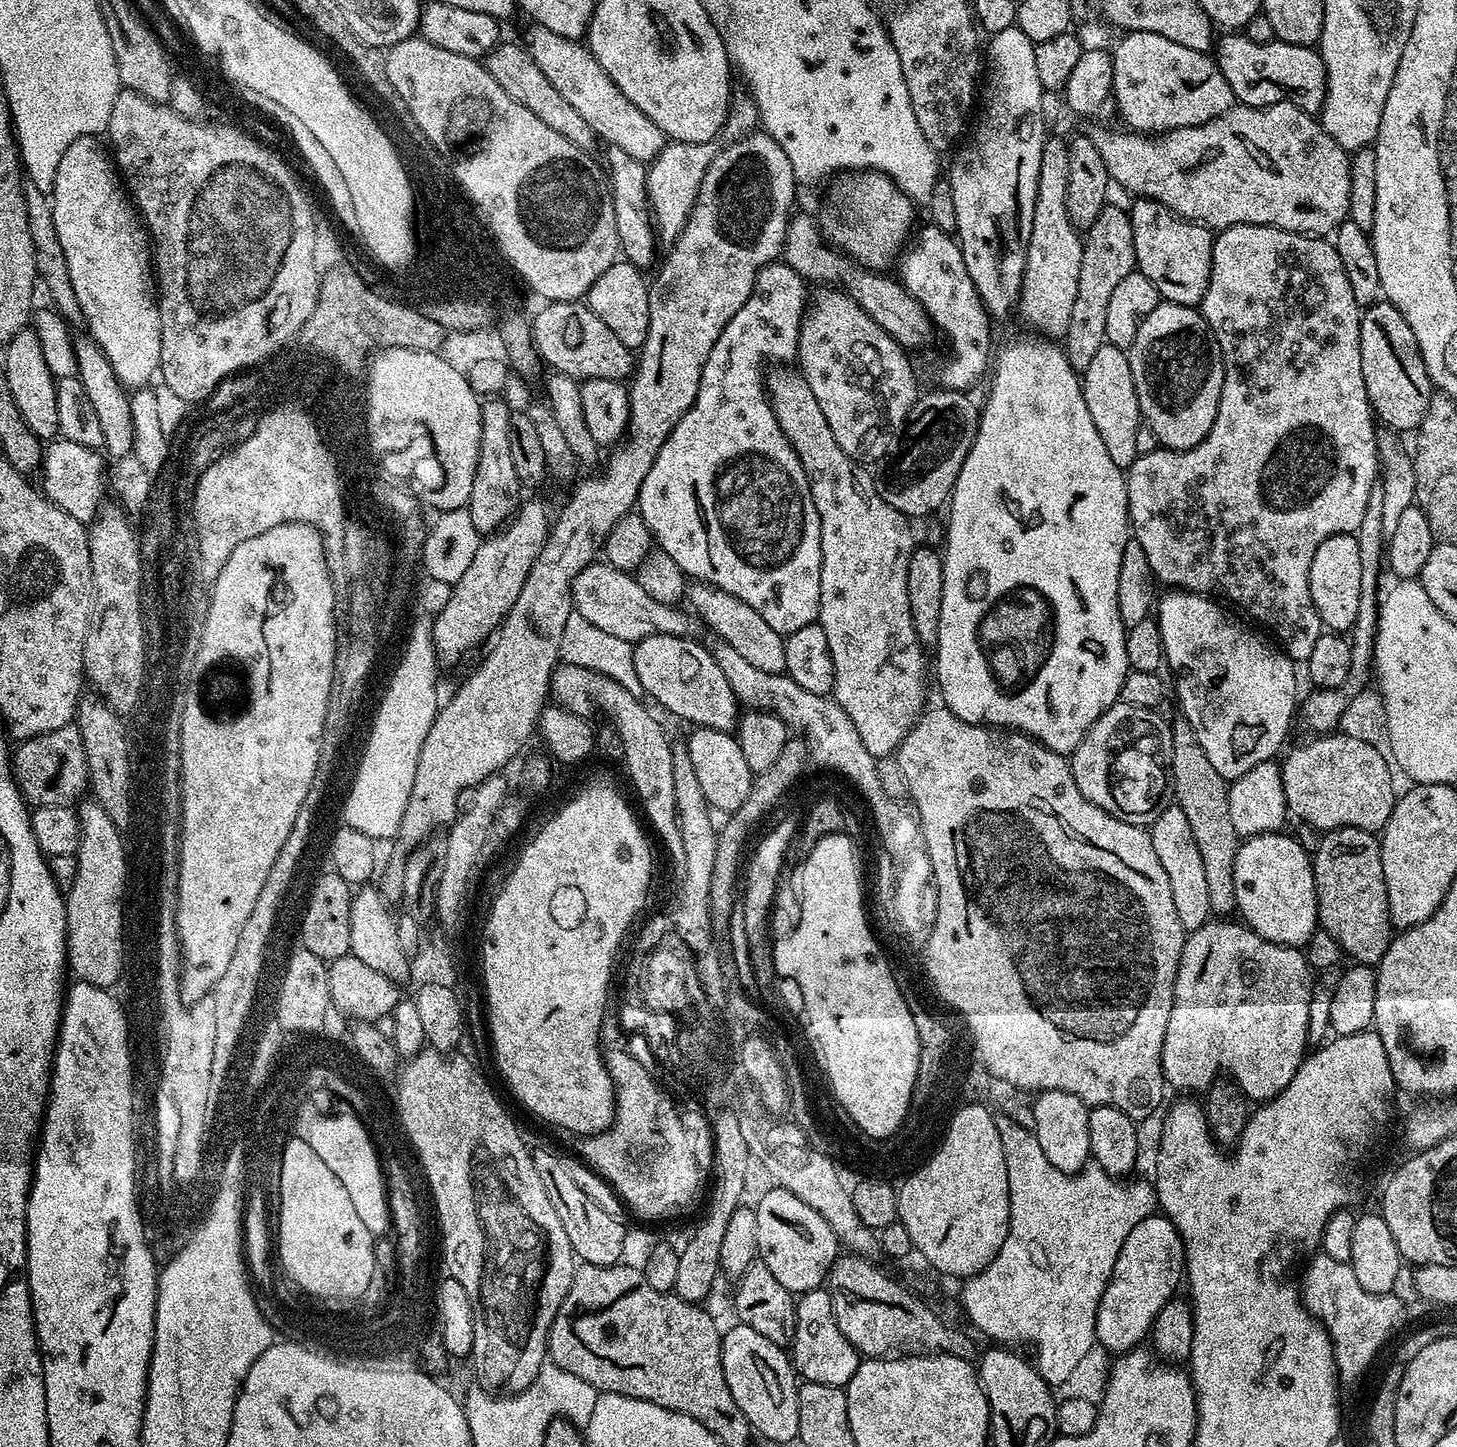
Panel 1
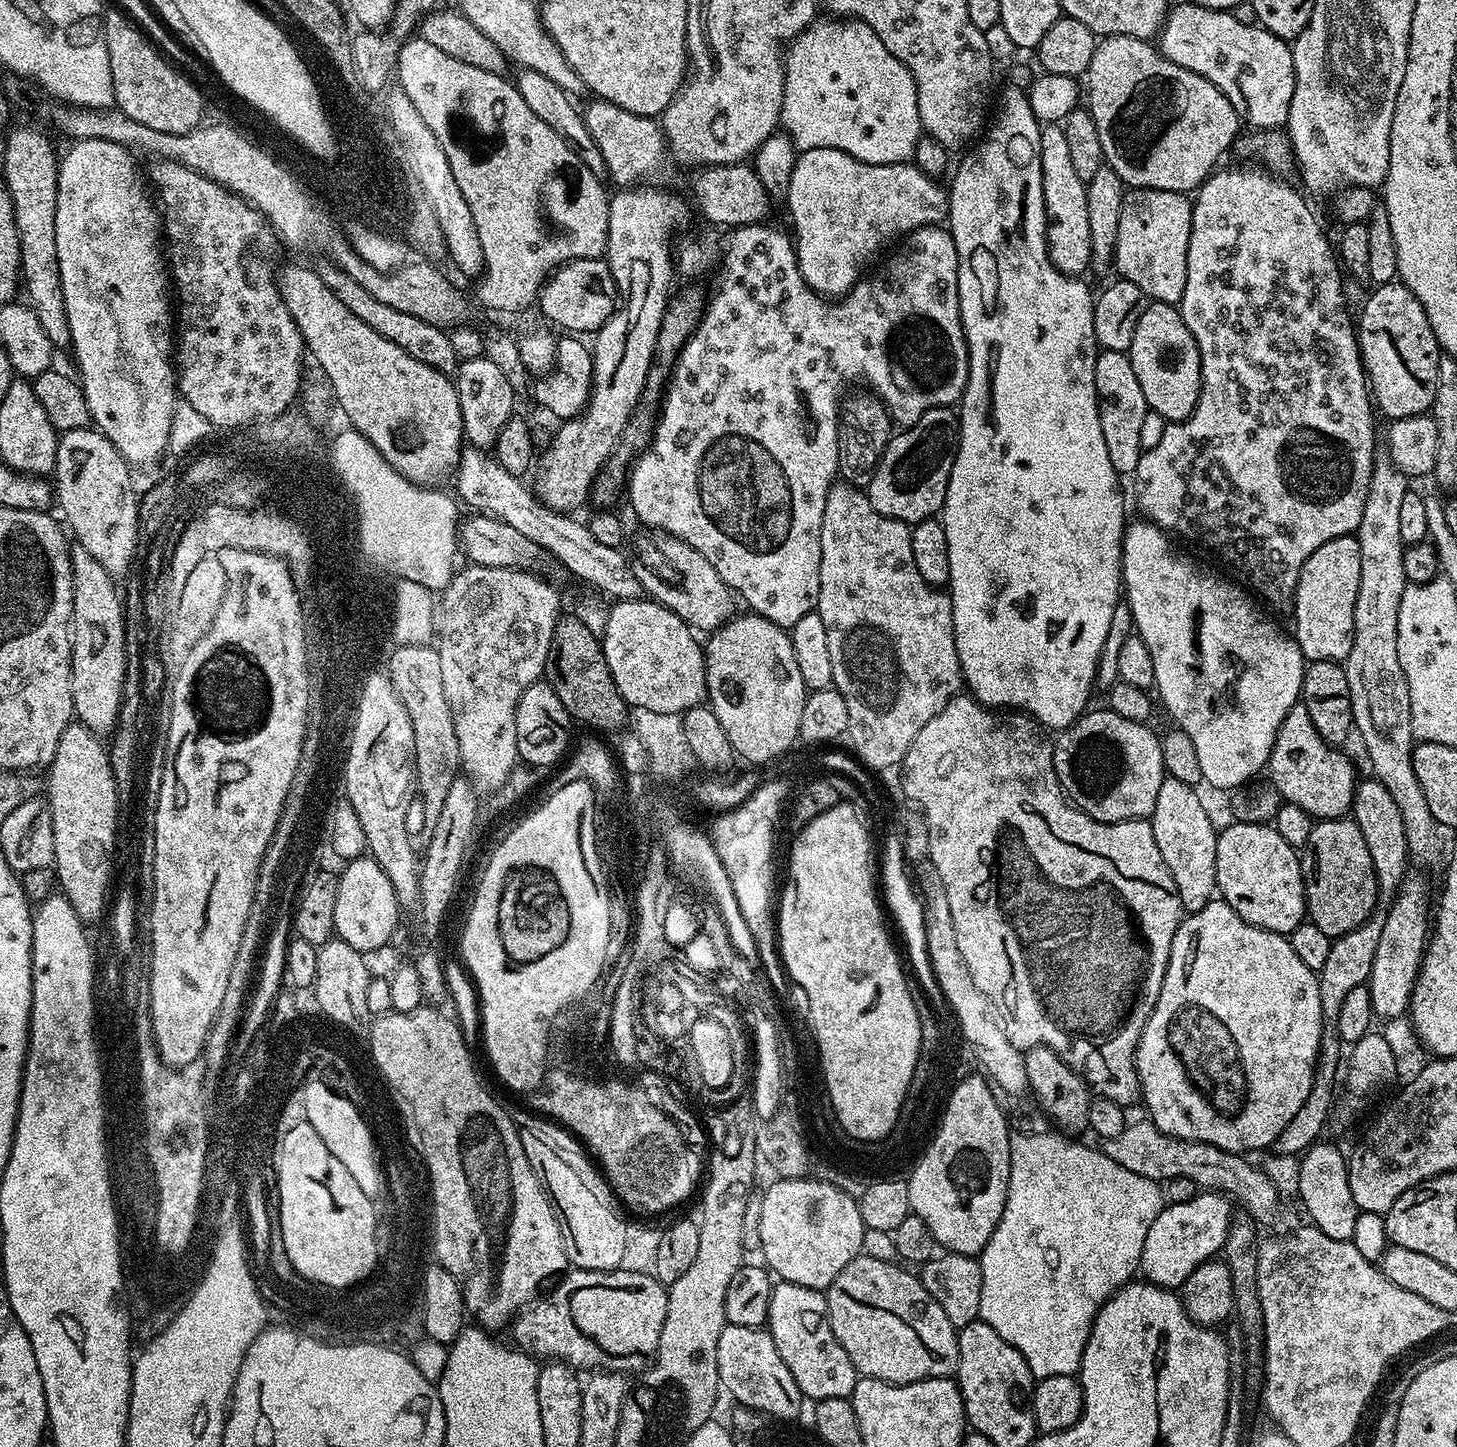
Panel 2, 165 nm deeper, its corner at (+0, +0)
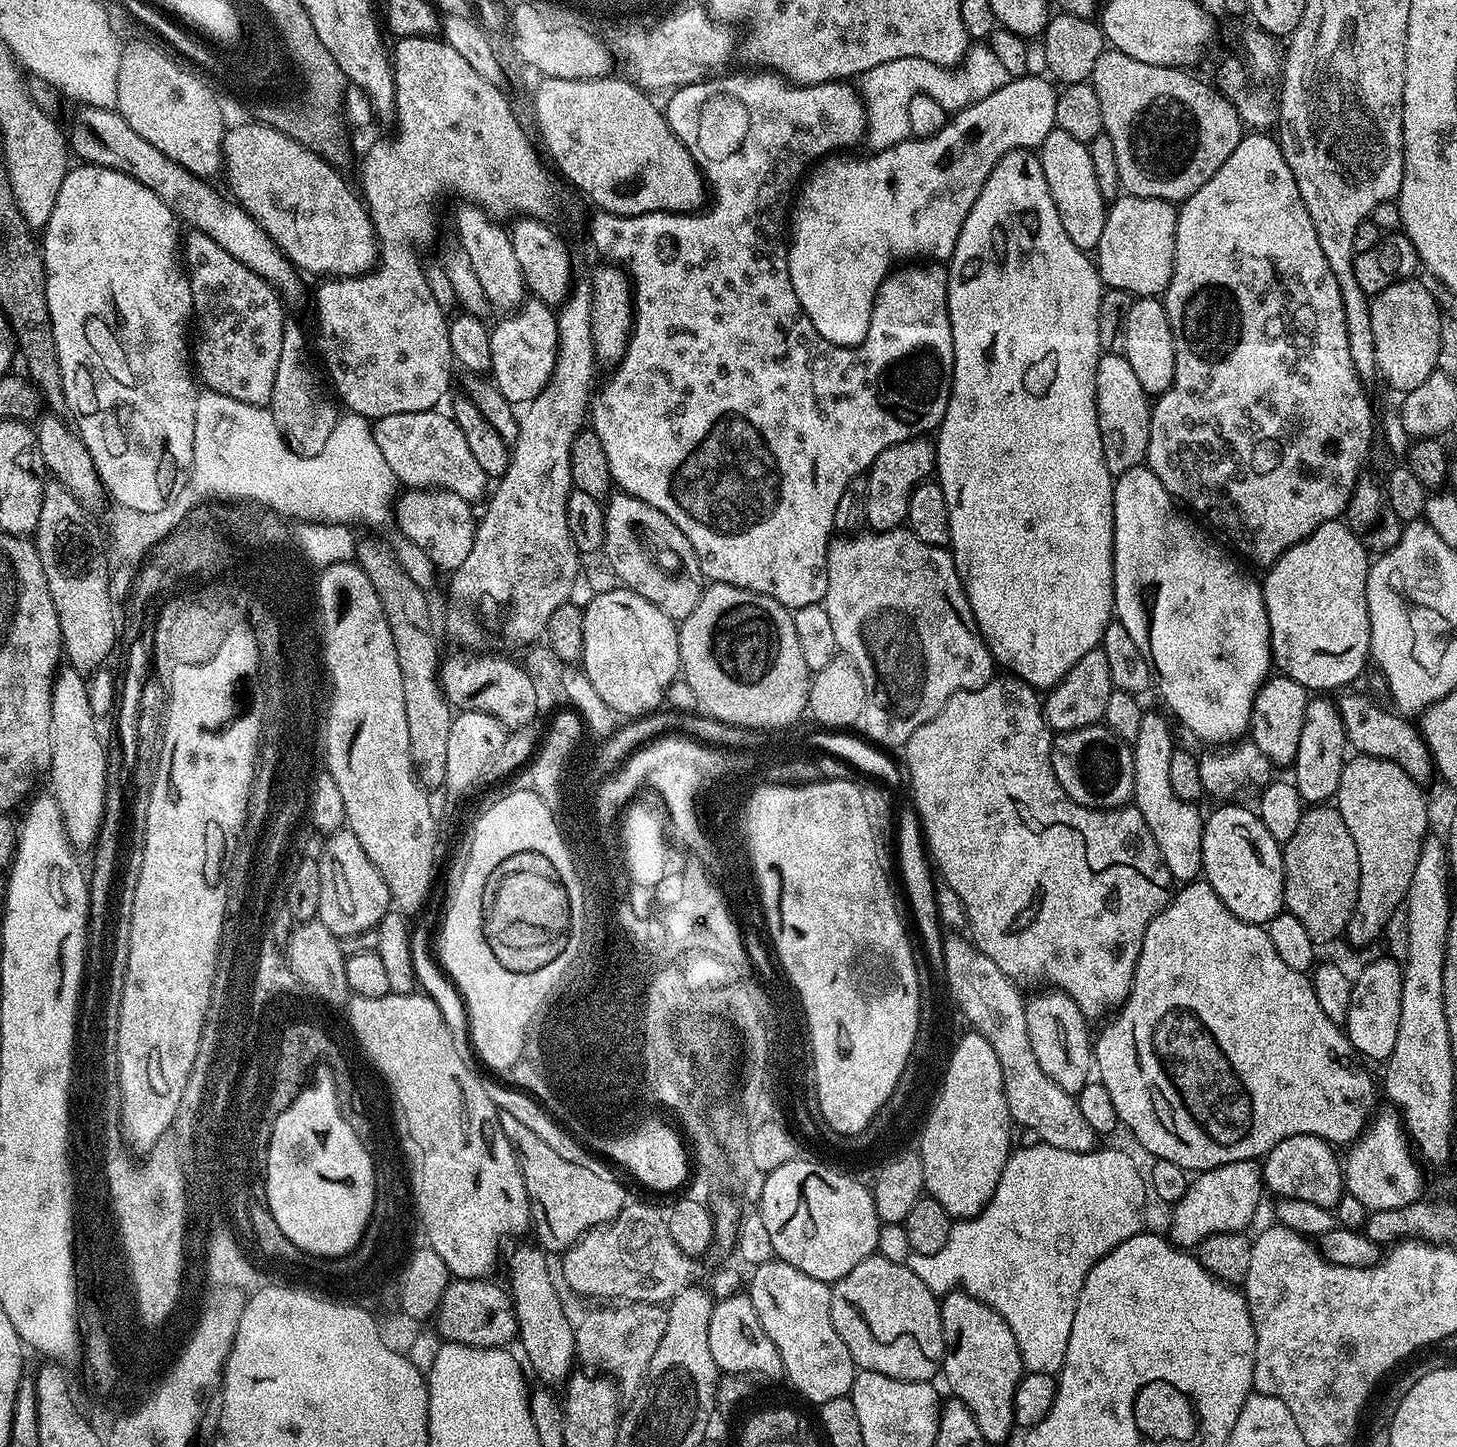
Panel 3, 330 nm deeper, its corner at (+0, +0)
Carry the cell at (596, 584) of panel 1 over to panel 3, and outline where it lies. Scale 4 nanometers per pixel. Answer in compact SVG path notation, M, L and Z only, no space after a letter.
M414 488L404 490L394 500L394 524L400 527L405 541L418 546L431 558L437 569L454 570L466 562L470 546L476 537L477 517L472 517L473 505L458 494L443 490Z

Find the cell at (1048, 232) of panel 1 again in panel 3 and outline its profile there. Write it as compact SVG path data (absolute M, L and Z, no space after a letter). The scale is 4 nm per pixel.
M1055 127L1040 143L1038 155L1042 174L1046 174L1046 186L1050 186L1050 198L1054 198L1054 206L1058 206L1058 218L1062 221L1062 230L1066 230L1066 238L1070 238L1078 250L1091 253L1102 238L1109 205L1098 190L1098 178L1094 178L1094 162L1090 162L1087 144Z

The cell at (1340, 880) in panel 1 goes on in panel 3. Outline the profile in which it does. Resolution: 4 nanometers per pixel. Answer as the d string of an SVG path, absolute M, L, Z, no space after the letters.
M1312 806L1305 811L1302 822L1298 822L1298 830L1294 838L1282 846L1284 853L1284 907L1302 927L1310 934L1317 945L1324 946L1331 940L1345 935L1352 911L1356 908L1358 898L1358 882L1360 881L1360 863L1358 849L1354 847L1354 838L1350 838L1350 830L1346 830L1346 822L1342 822L1342 814L1334 806Z

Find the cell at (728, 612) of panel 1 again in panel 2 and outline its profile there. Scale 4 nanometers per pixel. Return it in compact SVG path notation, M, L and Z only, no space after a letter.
M640 530L633 542L632 548L636 553L630 556L632 572L645 593L658 604L663 604L682 622L693 629L701 628L704 634L725 624L733 615L732 600L733 593L728 585L722 582L718 570L698 554L686 542L682 542L676 536L659 530Z

